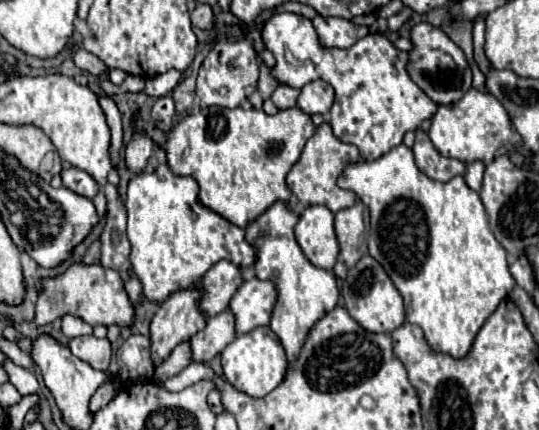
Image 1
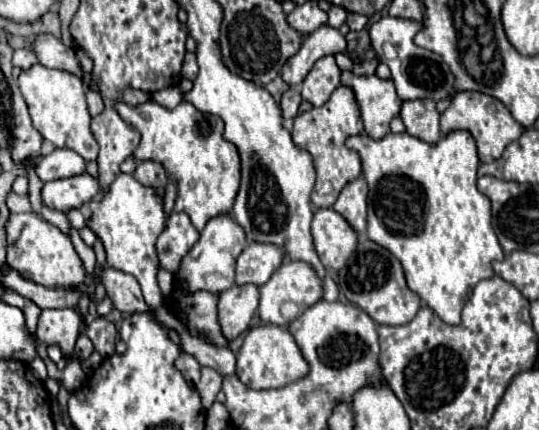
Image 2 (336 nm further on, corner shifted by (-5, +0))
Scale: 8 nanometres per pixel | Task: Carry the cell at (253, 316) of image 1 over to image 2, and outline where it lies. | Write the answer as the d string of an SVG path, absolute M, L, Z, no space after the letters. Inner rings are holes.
M283 262L273 276L269 278L267 284L263 284L259 288L259 308L257 314L261 318L263 324L277 324L277 326L287 326L293 318L297 318L305 308L313 306L315 302L321 300L323 294L323 286L321 280L317 278L315 270L311 270L311 266L307 266L305 262Z

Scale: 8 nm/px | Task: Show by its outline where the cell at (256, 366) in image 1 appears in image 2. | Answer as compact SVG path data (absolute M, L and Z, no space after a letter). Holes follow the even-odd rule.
M261 324L251 328L245 334L243 346L239 348L239 354L237 354L237 376L251 390L281 388L289 382L303 378L307 372L309 372L309 366L301 356L301 350L287 328L281 328L275 324Z

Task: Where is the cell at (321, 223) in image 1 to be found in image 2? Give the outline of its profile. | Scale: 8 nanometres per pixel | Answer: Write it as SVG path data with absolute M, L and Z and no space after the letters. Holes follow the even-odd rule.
M321 208L311 224L313 246L325 268L341 270L357 246L357 234L333 208Z

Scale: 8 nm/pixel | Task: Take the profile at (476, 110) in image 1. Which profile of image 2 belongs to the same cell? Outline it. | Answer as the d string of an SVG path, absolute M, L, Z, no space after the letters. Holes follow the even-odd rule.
M457 92L449 108L441 114L441 134L447 136L455 130L467 130L475 138L481 162L497 160L503 150L523 134L521 124L511 116L511 112L497 98L481 92Z

